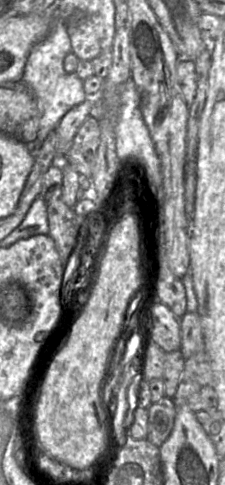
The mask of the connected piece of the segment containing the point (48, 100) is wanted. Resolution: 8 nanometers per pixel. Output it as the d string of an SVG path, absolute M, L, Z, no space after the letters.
M56 16L47 36L30 50L22 76L23 84L29 88L39 104L38 140L45 140L69 110L87 99L83 81L75 73L69 74L63 68L64 58L69 53L72 53L70 37L64 23Z

